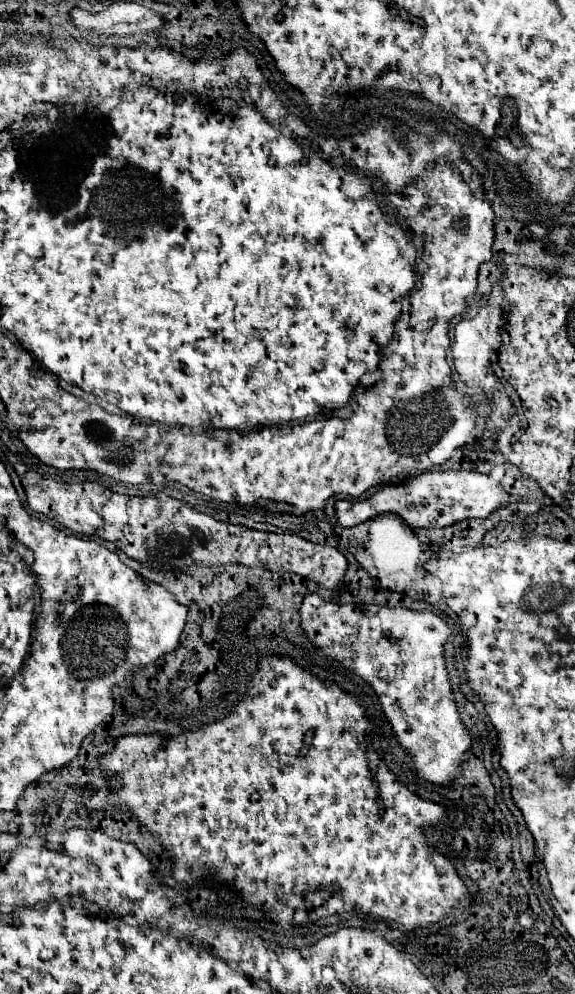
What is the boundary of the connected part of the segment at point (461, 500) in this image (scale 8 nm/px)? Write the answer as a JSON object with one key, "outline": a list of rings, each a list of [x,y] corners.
{"outline":[[[426,472],[422,476],[410,476],[402,484],[384,486],[372,496],[360,502],[336,500],[336,520],[342,526],[356,526],[378,514],[398,514],[412,528],[442,528],[466,518],[486,518],[498,506],[508,504],[510,496],[490,476],[480,472]]]}

